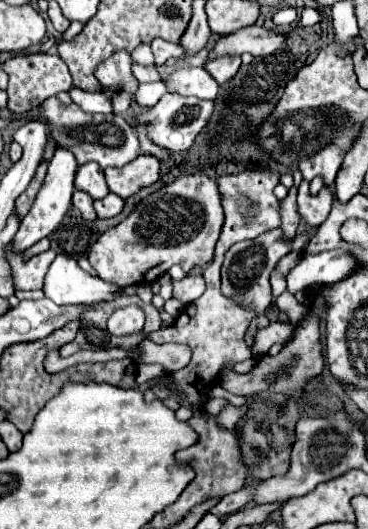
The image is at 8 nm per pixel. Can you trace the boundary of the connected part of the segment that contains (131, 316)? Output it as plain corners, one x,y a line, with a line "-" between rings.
129,305
125,309
117,309
107,323
107,329
111,335
131,335
131,333
143,333
145,315
137,305

